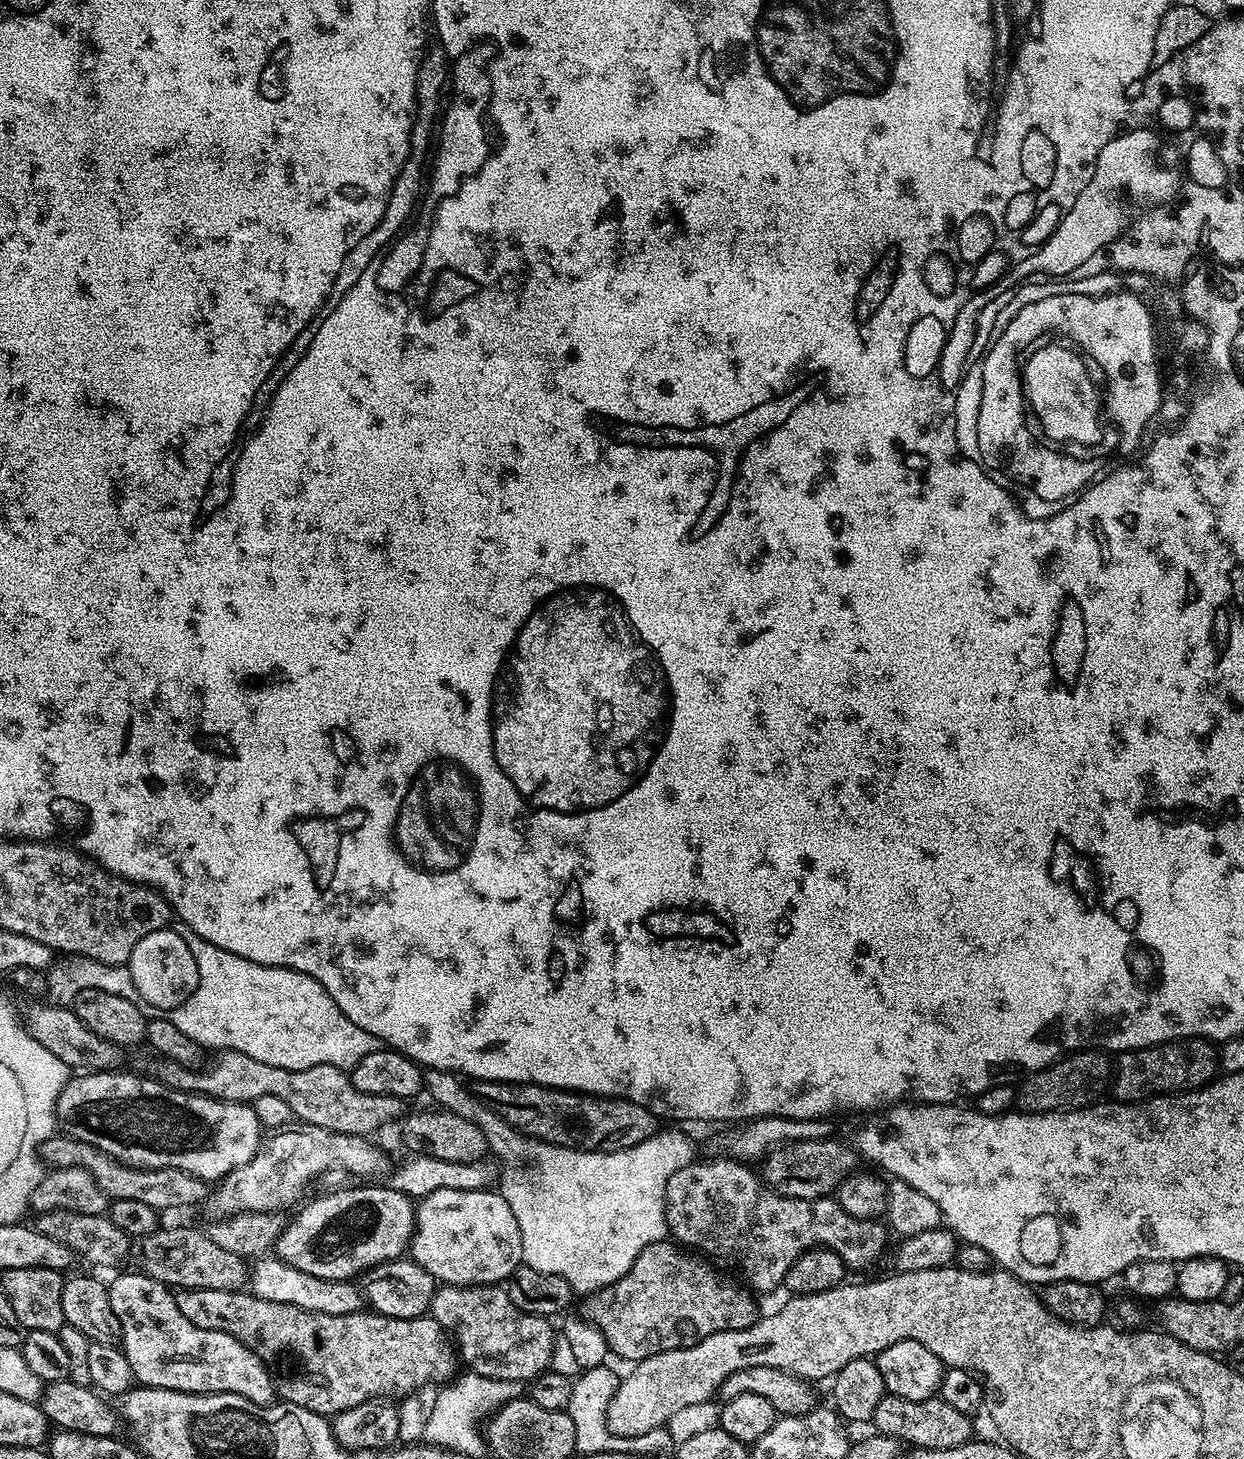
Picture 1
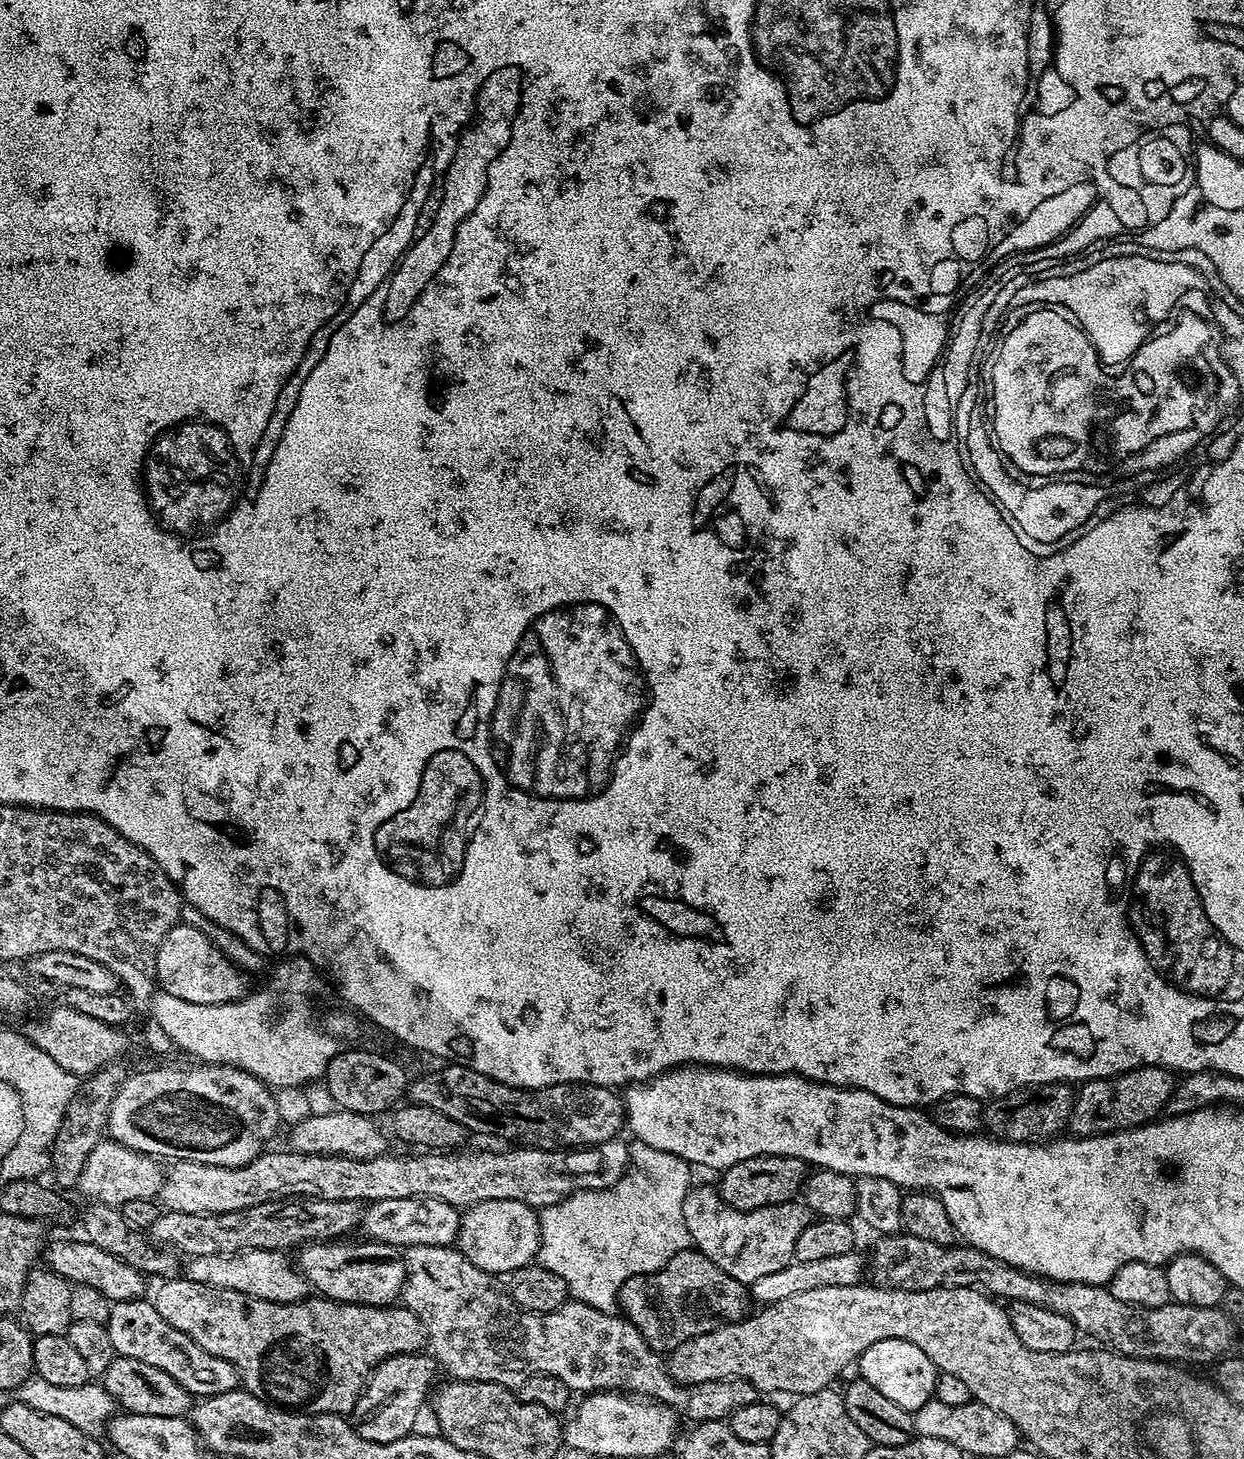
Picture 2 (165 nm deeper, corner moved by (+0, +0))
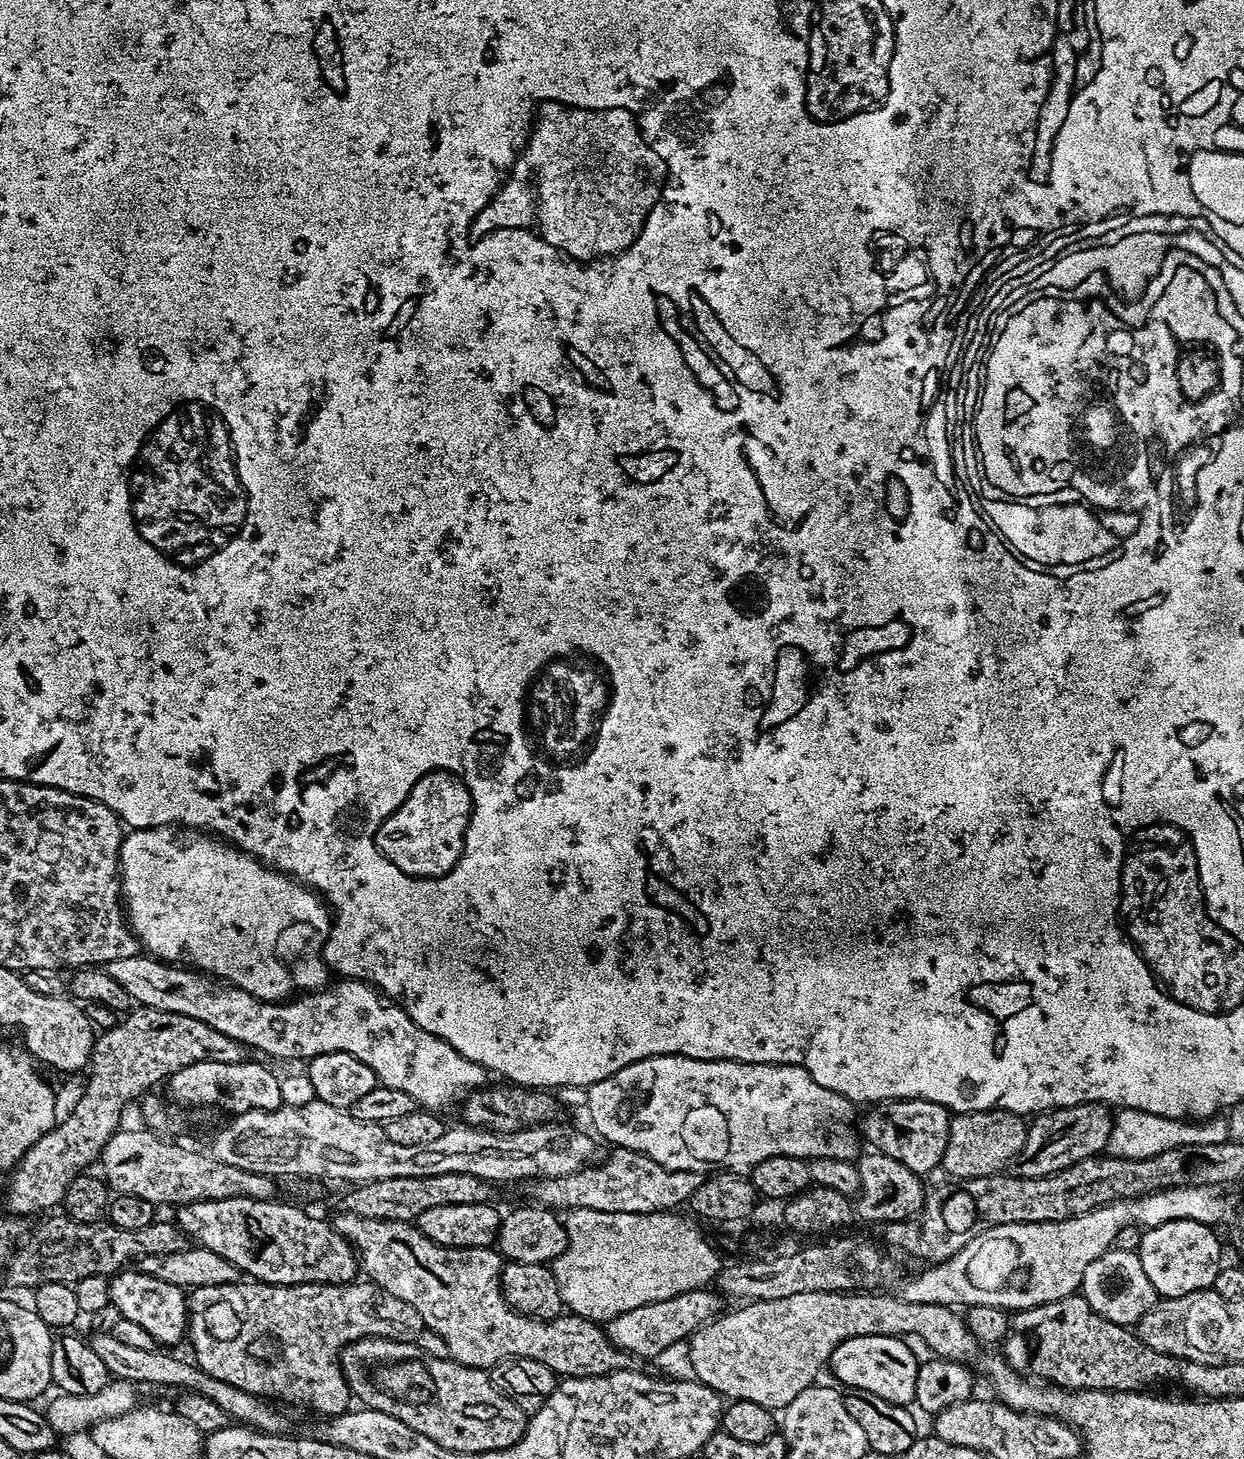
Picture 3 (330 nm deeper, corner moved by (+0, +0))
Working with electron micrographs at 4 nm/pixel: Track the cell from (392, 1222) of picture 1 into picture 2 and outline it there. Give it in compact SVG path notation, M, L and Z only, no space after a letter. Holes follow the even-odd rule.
M429 1196L414 1198L390 1198L371 1201L362 1212L363 1235L369 1240L379 1240L382 1244L394 1244L407 1250L414 1246L455 1245L460 1235L461 1209L450 1202L442 1202Z

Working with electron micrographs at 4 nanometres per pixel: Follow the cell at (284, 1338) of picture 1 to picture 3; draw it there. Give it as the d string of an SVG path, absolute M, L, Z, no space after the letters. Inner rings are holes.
M360 1278L350 1284L261 1284L259 1282L237 1282L235 1284L223 1284L222 1286L202 1286L191 1289L188 1301L188 1331L190 1340L192 1336L192 1348L196 1351L194 1362L206 1374L214 1378L222 1378L222 1382L230 1382L230 1386L238 1386L238 1390L246 1390L250 1394L261 1398L284 1399L288 1404L305 1404L308 1408L320 1412L321 1417L331 1418L341 1416L343 1412L349 1411L354 1397L352 1391L348 1389L348 1379L344 1377L344 1372L340 1368L340 1354L347 1344L352 1344L355 1340L361 1340L367 1336L377 1336L378 1338L390 1338L398 1342L411 1344L416 1341L418 1334L425 1332L422 1322L422 1314L410 1306L410 1302L402 1302L402 1298L394 1298L390 1290L382 1290L382 1286Z

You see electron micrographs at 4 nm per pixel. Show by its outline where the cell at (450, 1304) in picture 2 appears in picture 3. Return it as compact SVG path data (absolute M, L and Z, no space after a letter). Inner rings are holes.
M343 1210L337 1213L336 1217L331 1217L330 1223L356 1249L363 1271L364 1268L368 1271L367 1279L382 1286L382 1290L390 1290L394 1298L410 1302L410 1306L414 1306L414 1310L422 1314L425 1329L439 1334L446 1342L449 1357L460 1364L490 1370L509 1356L534 1358L534 1362L550 1366L550 1370L560 1378L608 1376L612 1372L623 1372L629 1367L628 1353L611 1344L607 1331L595 1320L571 1314L561 1314L553 1320L536 1320L533 1316L515 1312L500 1289L502 1257L495 1247L444 1248L438 1242L426 1238L426 1234L422 1234L415 1223L406 1220L362 1218Z

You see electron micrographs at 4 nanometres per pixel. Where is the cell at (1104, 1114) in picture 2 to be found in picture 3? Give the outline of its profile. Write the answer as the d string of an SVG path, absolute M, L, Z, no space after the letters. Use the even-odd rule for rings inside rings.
M1079 1104L1039 1113L1033 1119L1036 1121L1028 1124L1026 1142L1022 1142L1022 1150L1018 1150L1010 1165L1011 1175L1037 1180L1066 1170L1074 1162L1101 1155L1108 1147L1113 1119L1113 1109L1106 1104Z

